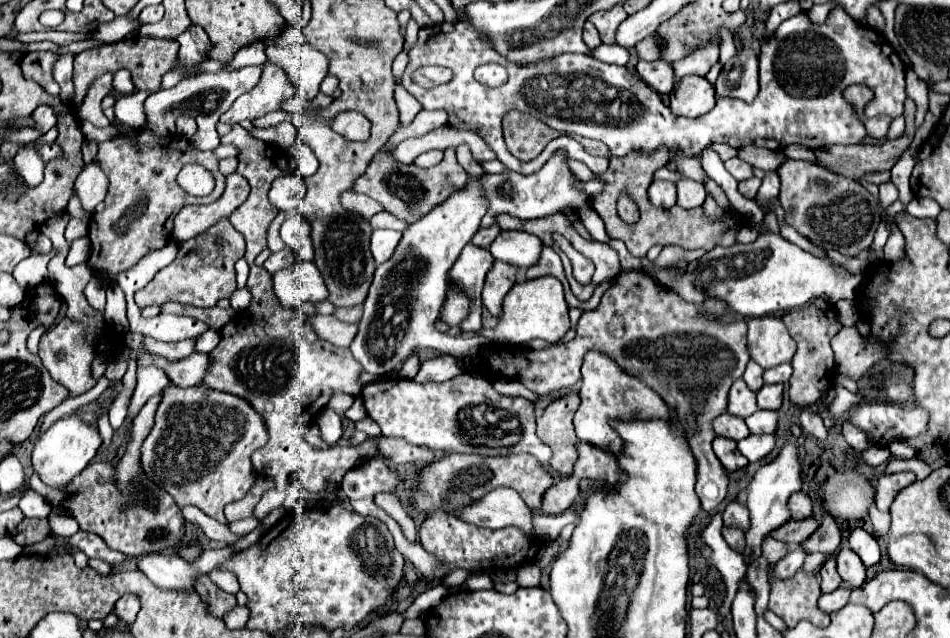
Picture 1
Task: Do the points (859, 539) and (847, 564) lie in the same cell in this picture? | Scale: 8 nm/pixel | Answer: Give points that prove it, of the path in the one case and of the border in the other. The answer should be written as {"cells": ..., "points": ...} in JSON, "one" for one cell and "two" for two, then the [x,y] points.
{"cells":"two","points":[[846,545],[849,546],[854,552],[856,552],[856,554],[858,554],[860,560],[862,560],[864,566],[866,566],[867,568]]}

